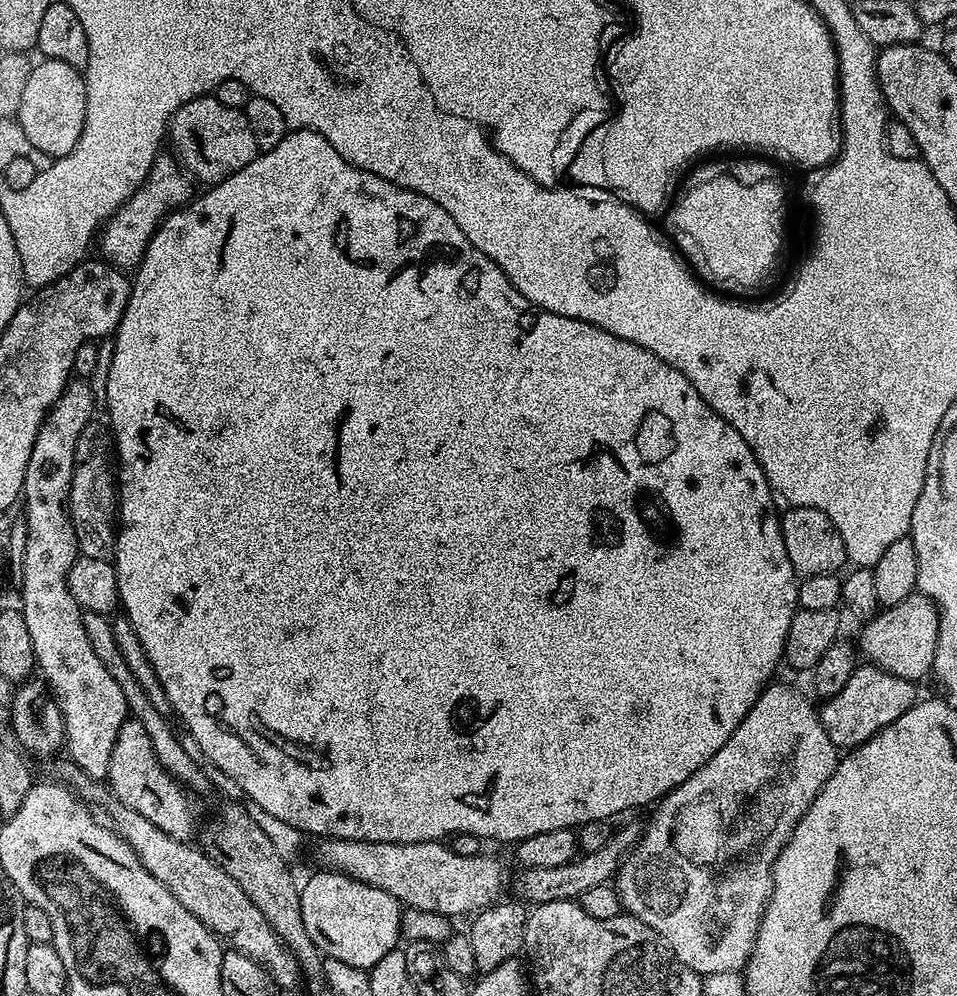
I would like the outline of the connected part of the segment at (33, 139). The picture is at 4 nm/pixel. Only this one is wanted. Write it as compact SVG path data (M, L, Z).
M41 59L33 67L22 94L18 119L22 130L37 153L50 157L65 156L78 146L86 122L86 86L81 69L66 66L66 62Z

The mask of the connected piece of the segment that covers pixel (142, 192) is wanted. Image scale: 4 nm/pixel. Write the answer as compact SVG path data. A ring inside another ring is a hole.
M167 154L157 156L150 174L144 180L144 185L100 229L98 248L100 244L101 253L99 252L99 255L109 265L121 270L135 269L144 257L146 246L155 234L157 226L167 218L169 212L175 212L177 208L184 207L189 200L193 199L193 181L189 173L182 170L181 165L172 156L171 158Z

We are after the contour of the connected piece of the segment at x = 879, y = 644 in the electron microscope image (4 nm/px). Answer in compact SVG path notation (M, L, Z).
M913 594L910 598L898 602L898 606L877 611L876 615L863 625L864 633L860 636L860 644L858 640L858 648L863 659L875 668L886 670L898 678L920 682L924 675L932 672L939 625L940 615L935 602L928 596Z

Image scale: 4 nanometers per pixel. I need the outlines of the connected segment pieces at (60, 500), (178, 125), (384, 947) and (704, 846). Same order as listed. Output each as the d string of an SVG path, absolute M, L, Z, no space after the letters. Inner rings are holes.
M80 378L69 380L64 393L41 422L30 462L26 462L22 511L28 520L28 533L26 554L22 554L18 604L26 618L26 630L30 630L36 668L64 715L66 753L90 779L103 781L110 770L110 754L114 754L118 730L122 730L130 713L118 682L114 682L110 670L94 655L82 626L84 612L68 589L68 572L78 557L74 526L68 516L74 446L78 434L93 423L92 403L91 384Z
M215 95L192 99L172 116L168 127L170 142L176 145L181 165L195 178L214 185L248 165L258 154L250 124L241 109L218 102Z
M316 870L316 873L309 878L308 881L303 881L300 890L300 901L302 902L302 922L306 925L306 934L310 934L310 942L314 942L314 946L320 951L327 959L341 960L347 962L350 966L358 966L365 970L375 966L376 963L382 958L386 958L386 954L390 954L401 943L401 913L402 905L400 901L395 900L386 890L378 890L374 886L366 886L362 882L358 882L349 876L343 876L337 872L330 872L327 870Z
M769 683L761 692L746 718L742 718L738 730L730 734L726 746L722 746L722 750L718 750L718 754L714 754L714 758L710 758L710 762L706 762L702 770L686 778L684 784L679 784L655 805L656 813L653 814L652 821L648 825L643 825L642 835L637 840L636 847L624 857L620 871L614 877L614 887L620 894L621 909L627 915L638 918L643 924L650 926L650 930L654 930L657 937L668 945L675 960L682 966L694 970L702 978L710 974L740 972L748 963L752 949L756 946L756 935L764 917L764 908L772 893L772 867L776 865L780 851L787 846L802 814L814 802L814 798L822 790L822 786L826 786L830 774L834 774L836 769L838 749L834 742L830 742L826 730L822 730L819 711L814 704L812 708L811 702L798 689L791 688L788 684L776 683Z

